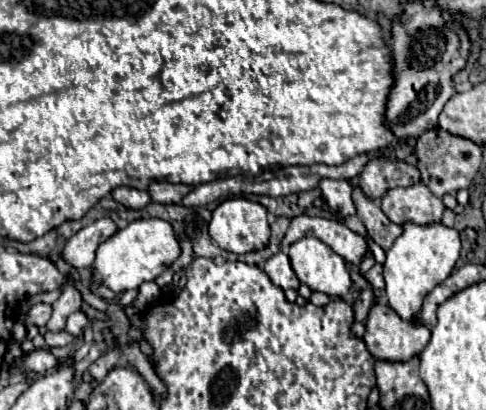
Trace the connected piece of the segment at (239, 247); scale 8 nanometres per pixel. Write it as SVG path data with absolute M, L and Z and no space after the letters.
M243 197L227 199L221 205L215 207L211 221L209 221L209 235L217 245L231 253L247 253L253 249L261 249L269 241L269 221L267 221L267 209L257 203Z

